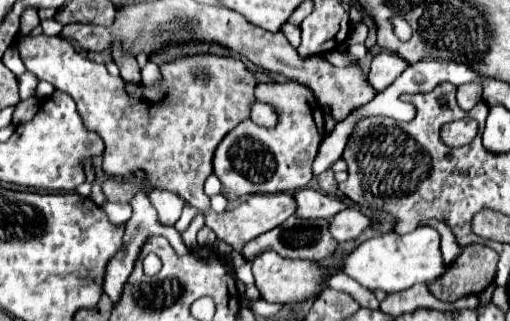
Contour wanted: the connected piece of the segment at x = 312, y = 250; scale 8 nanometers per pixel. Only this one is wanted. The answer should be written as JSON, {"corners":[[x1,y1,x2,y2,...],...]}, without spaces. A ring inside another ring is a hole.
{"corners":[[292,215,292,217,286,219,280,227,268,231,268,233,256,237,256,239,252,239,252,241,242,249,242,257,244,257,244,259,254,259,254,257,258,257,258,255,264,253,264,251,276,251,276,253,280,253,280,255,284,255,284,257,290,257,290,259,320,261,320,259,324,259,324,257,330,257,330,255,336,251,336,247,338,247,336,239,332,239,328,227,330,227,328,219,300,219,300,217]]}

